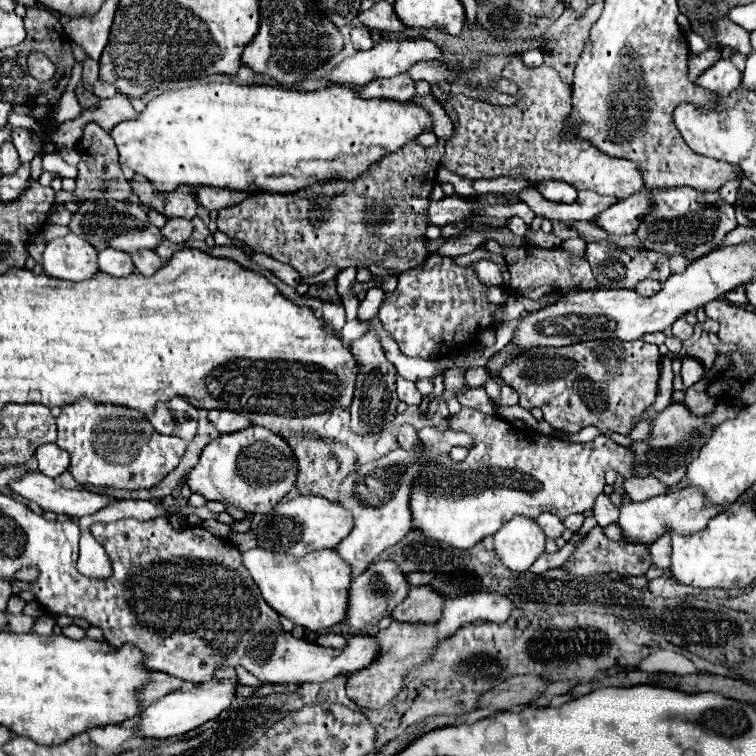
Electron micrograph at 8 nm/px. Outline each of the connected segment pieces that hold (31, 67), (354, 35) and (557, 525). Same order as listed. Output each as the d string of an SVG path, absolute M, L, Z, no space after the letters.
M33 52L27 58L27 70L37 80L51 80L55 74L55 66L49 62L49 58L41 52Z
M357 26L351 30L351 40L357 50L369 50L373 46L373 40L369 36L369 30L365 26Z
M541 514L535 518L535 522L543 528L547 538L559 538L565 532L565 524L561 518L555 518L555 514Z

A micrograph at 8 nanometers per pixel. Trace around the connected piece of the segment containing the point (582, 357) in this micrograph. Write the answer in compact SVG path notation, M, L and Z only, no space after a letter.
M591 340L561 348L531 348L507 364L499 376L505 380L505 384L519 392L519 406L527 410L541 408L545 420L559 432L575 434L585 426L595 426L601 434L629 434L633 430L633 420L655 402L659 384L659 360L659 348L643 340Z

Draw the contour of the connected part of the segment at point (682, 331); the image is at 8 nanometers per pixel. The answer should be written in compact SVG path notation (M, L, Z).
M679 318L679 320L671 326L671 330L673 330L673 336L675 336L675 338L679 338L681 342L693 336L693 326L691 326L685 318Z

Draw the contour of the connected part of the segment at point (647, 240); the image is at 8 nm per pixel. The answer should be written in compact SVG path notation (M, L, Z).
M667 188L651 190L651 210L641 218L635 236L643 250L653 250L667 256L683 254L689 262L693 262L719 248L723 238L735 226L735 210L729 202L719 198L719 192L701 194L695 188Z

